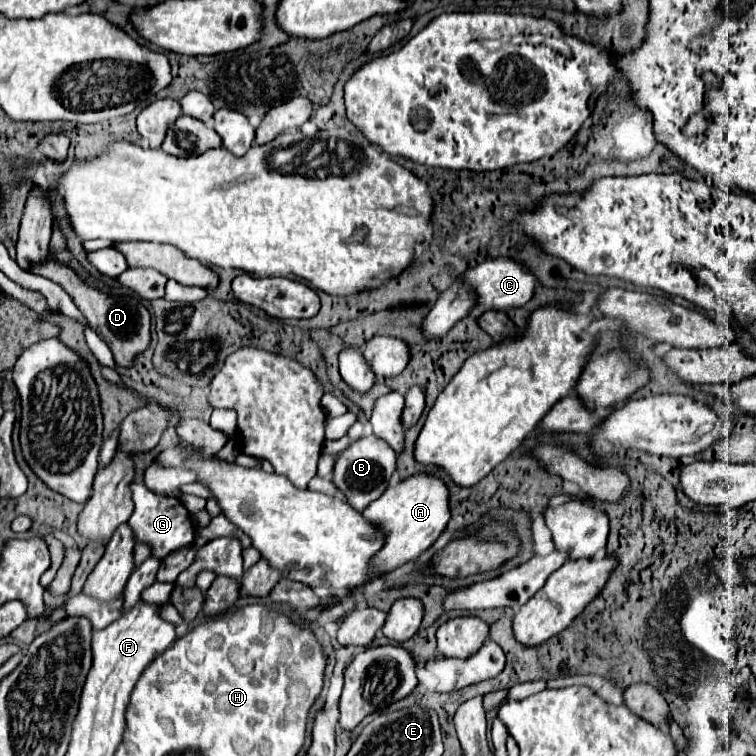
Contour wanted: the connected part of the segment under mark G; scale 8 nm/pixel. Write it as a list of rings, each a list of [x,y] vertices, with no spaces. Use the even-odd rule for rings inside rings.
[[[130,483],[132,499],[136,503],[136,509],[132,513],[132,533],[136,543],[146,543],[150,545],[152,557],[164,559],[170,553],[184,549],[194,543],[194,523],[186,507],[182,505],[180,499],[176,497],[166,497],[166,495],[156,495],[154,491],[142,487],[142,483]]]

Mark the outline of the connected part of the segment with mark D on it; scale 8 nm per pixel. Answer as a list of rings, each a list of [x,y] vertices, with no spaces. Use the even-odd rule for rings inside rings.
[[[48,257],[48,263],[46,263],[46,265],[34,267],[34,269],[30,269],[30,271],[36,273],[36,275],[42,275],[42,277],[52,279],[54,283],[58,283],[58,285],[62,285],[62,287],[66,289],[66,293],[74,299],[76,307],[78,307],[78,309],[82,311],[82,315],[86,317],[88,325],[90,325],[90,327],[100,335],[100,339],[104,339],[106,345],[112,349],[116,365],[122,365],[122,367],[130,365],[132,359],[148,347],[148,343],[150,343],[150,313],[148,313],[148,309],[146,309],[142,303],[138,303],[134,297],[110,297],[110,295],[104,295],[104,293],[100,293],[98,289],[92,289],[92,287],[88,287],[86,283],[82,283],[80,277],[78,277],[74,271],[70,271],[70,269],[58,265],[58,263],[54,263],[50,257]]]

